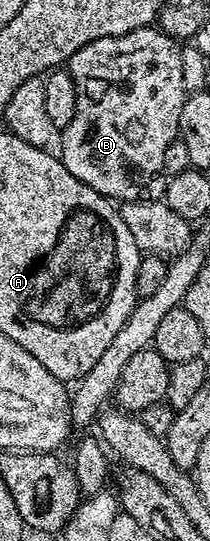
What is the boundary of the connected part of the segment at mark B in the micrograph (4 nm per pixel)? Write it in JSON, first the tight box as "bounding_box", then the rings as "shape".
{"bounding_box":[60,25,187,204],"shape":[[[148,25],[124,36],[92,40],[72,55],[68,69],[76,84],[76,116],[61,131],[60,157],[76,180],[118,204],[156,201],[165,195],[168,179],[162,172],[164,152],[178,137],[180,108],[187,96],[181,72],[182,49],[170,35]]]}

